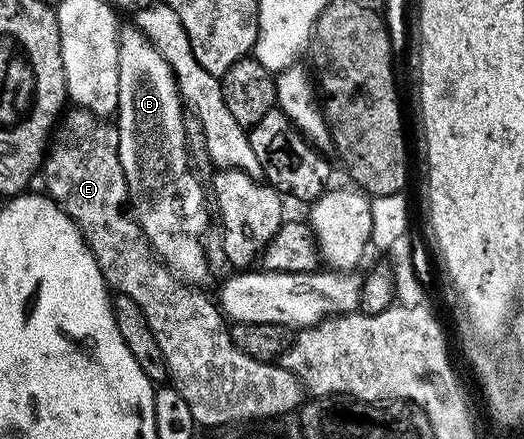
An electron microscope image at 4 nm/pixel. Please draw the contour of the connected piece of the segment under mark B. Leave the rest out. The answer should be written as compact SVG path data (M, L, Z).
M129 23L129 26L122 28L117 34L119 39L119 103L117 104L117 112L115 114L115 124L119 131L119 163L123 163L123 175L127 179L127 187L129 188L129 204L131 212L137 218L141 229L147 235L147 239L151 243L151 247L156 251L158 257L186 283L201 283L197 281L205 281L209 277L209 261L205 258L205 245L201 242L201 236L205 233L205 228L209 225L209 209L205 206L205 197L207 201L207 189L201 186L201 181L197 177L189 174L189 137L185 134L185 113L181 93L177 90L177 80L173 74L173 68L167 63L167 59L163 59L163 55L159 55L159 51L143 36L141 30L136 24Z

